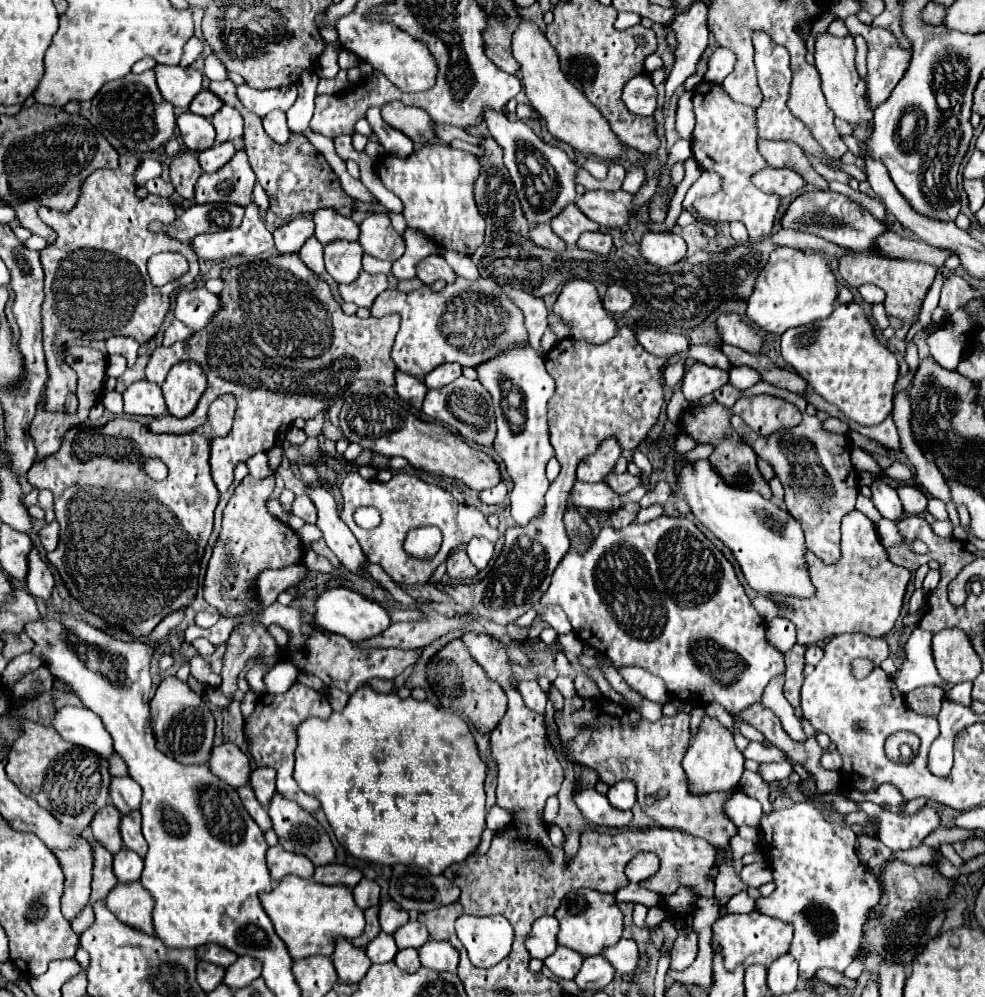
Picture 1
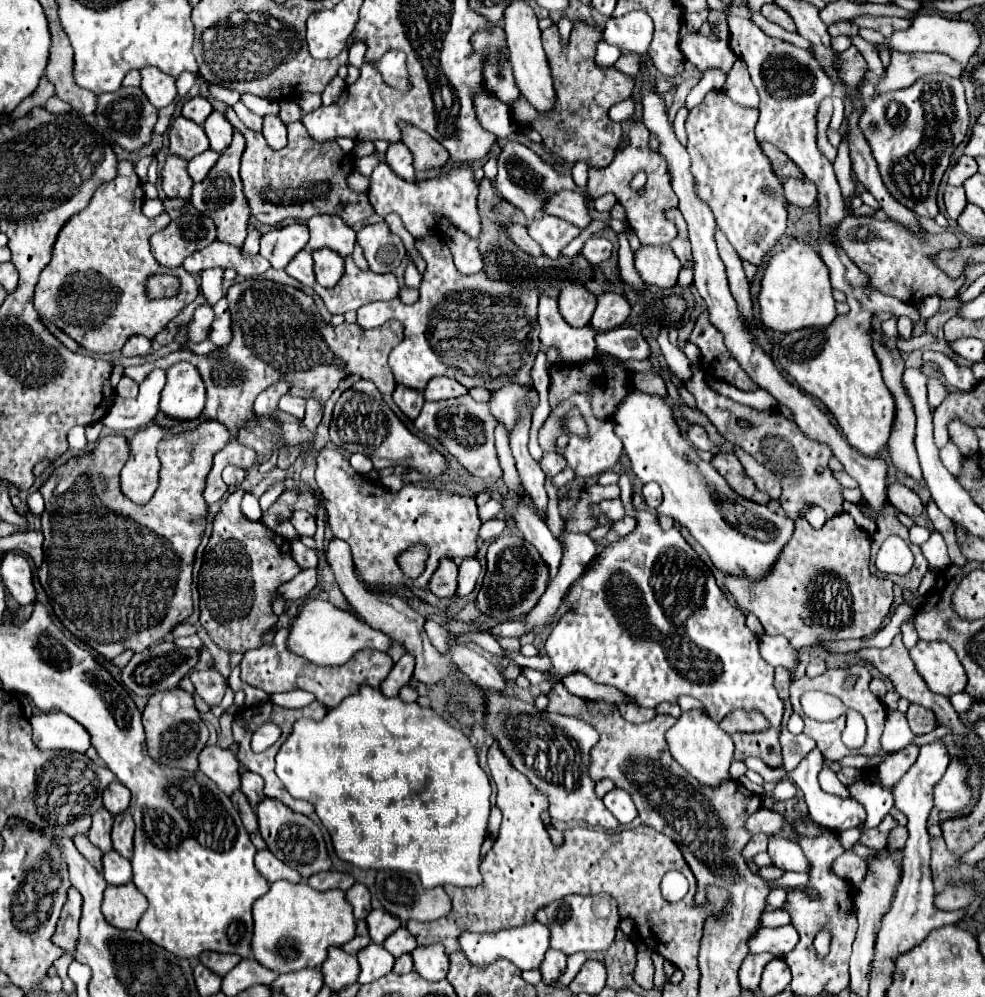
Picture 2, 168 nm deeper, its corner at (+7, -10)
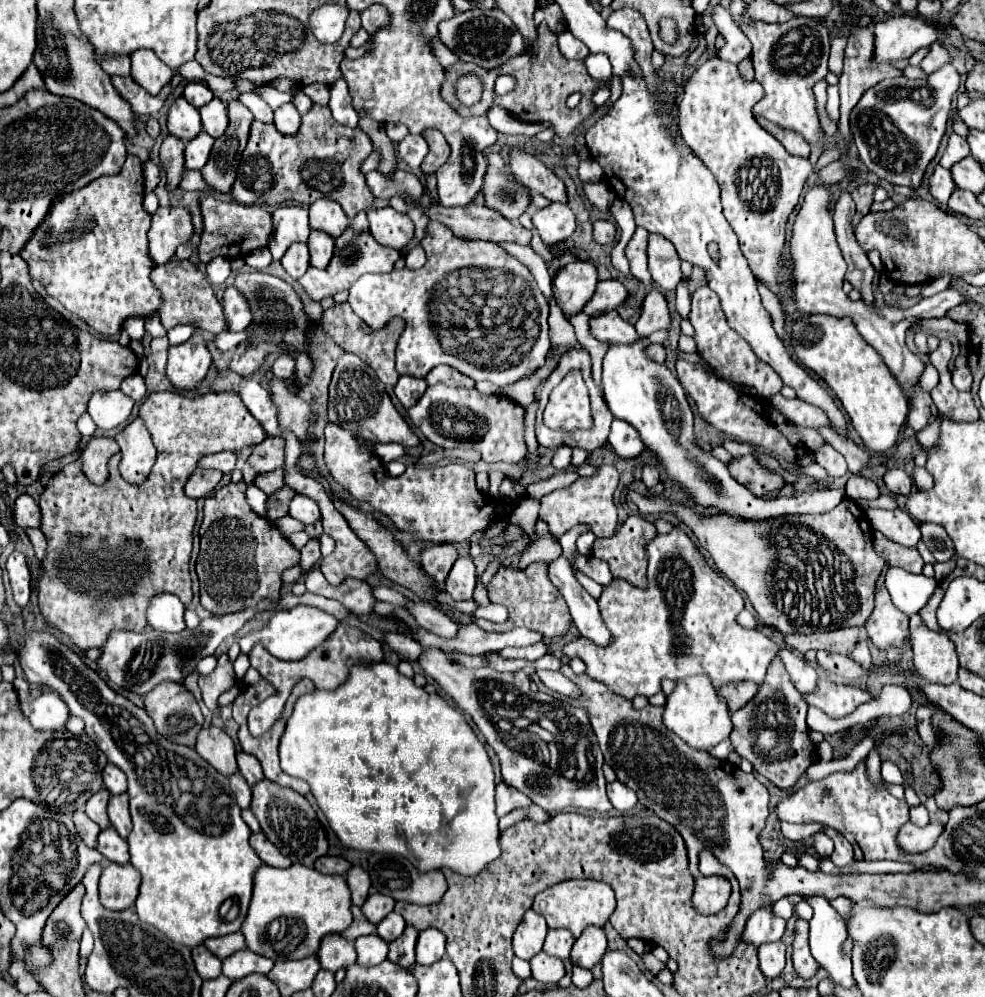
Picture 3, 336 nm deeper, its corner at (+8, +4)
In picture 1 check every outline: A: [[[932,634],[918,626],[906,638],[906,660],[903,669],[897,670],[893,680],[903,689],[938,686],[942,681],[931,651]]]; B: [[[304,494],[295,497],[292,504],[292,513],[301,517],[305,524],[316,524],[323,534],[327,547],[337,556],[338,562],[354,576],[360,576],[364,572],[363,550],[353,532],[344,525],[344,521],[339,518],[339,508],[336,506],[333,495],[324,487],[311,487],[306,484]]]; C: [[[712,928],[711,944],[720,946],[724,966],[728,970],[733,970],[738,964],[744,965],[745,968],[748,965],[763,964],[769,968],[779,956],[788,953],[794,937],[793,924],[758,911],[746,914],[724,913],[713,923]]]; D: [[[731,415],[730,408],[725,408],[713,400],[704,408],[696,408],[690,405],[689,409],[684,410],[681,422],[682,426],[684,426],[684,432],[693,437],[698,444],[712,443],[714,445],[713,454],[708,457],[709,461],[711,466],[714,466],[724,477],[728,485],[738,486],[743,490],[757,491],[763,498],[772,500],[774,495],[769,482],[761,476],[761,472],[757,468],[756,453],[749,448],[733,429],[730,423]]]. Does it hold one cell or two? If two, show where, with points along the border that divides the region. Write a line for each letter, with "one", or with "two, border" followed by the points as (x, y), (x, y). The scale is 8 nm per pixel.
A: one
B: two, border (304, 494), (315, 507), (317, 513), (316, 523)
C: one
D: one

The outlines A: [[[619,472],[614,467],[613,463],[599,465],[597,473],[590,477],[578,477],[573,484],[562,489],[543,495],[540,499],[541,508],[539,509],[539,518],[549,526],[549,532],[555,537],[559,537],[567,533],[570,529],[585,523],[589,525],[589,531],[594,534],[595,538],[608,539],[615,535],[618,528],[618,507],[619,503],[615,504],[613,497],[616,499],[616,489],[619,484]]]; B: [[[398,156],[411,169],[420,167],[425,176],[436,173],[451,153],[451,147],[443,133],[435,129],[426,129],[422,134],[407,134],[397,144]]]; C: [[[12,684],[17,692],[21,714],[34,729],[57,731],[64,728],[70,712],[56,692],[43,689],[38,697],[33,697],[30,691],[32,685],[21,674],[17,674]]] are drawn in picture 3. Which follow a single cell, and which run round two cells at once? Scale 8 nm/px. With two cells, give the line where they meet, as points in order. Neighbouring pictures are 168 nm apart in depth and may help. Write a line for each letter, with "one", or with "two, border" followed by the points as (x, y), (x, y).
A: one
B: two, border (422, 134), (427, 143), (428, 152), (421, 161), (420, 166)
C: one

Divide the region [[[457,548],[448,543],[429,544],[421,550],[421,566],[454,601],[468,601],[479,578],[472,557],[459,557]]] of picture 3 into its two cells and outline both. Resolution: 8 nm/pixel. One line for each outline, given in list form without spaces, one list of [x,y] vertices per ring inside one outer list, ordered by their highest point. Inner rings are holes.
[[[445,543],[429,544],[426,549],[421,550],[422,569],[441,588],[453,568],[454,562],[459,558],[457,548],[457,545]]]
[[[459,557],[442,587],[454,601],[468,601],[473,597],[477,579],[472,557]]]

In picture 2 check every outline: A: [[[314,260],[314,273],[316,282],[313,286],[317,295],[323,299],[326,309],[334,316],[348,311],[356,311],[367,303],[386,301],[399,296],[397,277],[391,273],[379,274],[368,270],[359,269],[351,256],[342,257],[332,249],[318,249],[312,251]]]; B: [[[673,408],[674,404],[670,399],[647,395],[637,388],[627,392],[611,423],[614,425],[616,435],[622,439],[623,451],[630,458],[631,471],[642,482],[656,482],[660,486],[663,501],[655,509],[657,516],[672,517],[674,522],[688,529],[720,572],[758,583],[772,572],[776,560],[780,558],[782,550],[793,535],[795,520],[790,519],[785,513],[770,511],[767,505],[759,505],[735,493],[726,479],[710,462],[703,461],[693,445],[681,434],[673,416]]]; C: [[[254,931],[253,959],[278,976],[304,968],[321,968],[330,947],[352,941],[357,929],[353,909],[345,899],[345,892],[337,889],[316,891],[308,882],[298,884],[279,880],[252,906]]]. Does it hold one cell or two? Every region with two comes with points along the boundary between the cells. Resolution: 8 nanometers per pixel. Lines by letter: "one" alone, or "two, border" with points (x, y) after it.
A: two, border (345, 257), (344, 272), (334, 286), (326, 287), (316, 282)
B: one
C: one

